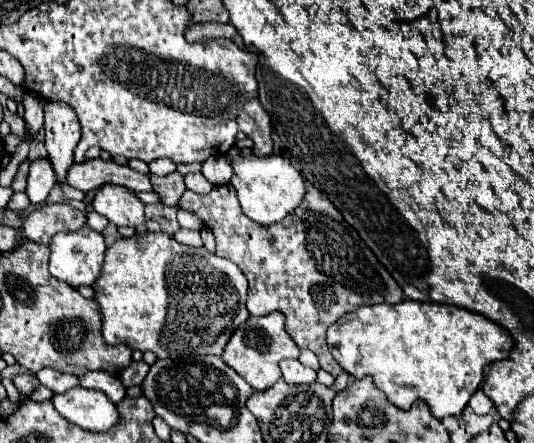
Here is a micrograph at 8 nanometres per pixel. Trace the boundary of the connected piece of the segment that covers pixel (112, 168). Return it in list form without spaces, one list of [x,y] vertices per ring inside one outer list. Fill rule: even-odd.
[[[85,160],[81,164],[73,164],[67,170],[67,184],[81,190],[81,192],[89,192],[99,188],[105,182],[113,182],[113,184],[121,184],[133,192],[149,192],[153,190],[149,176],[131,170],[129,166],[119,166],[113,160]]]

